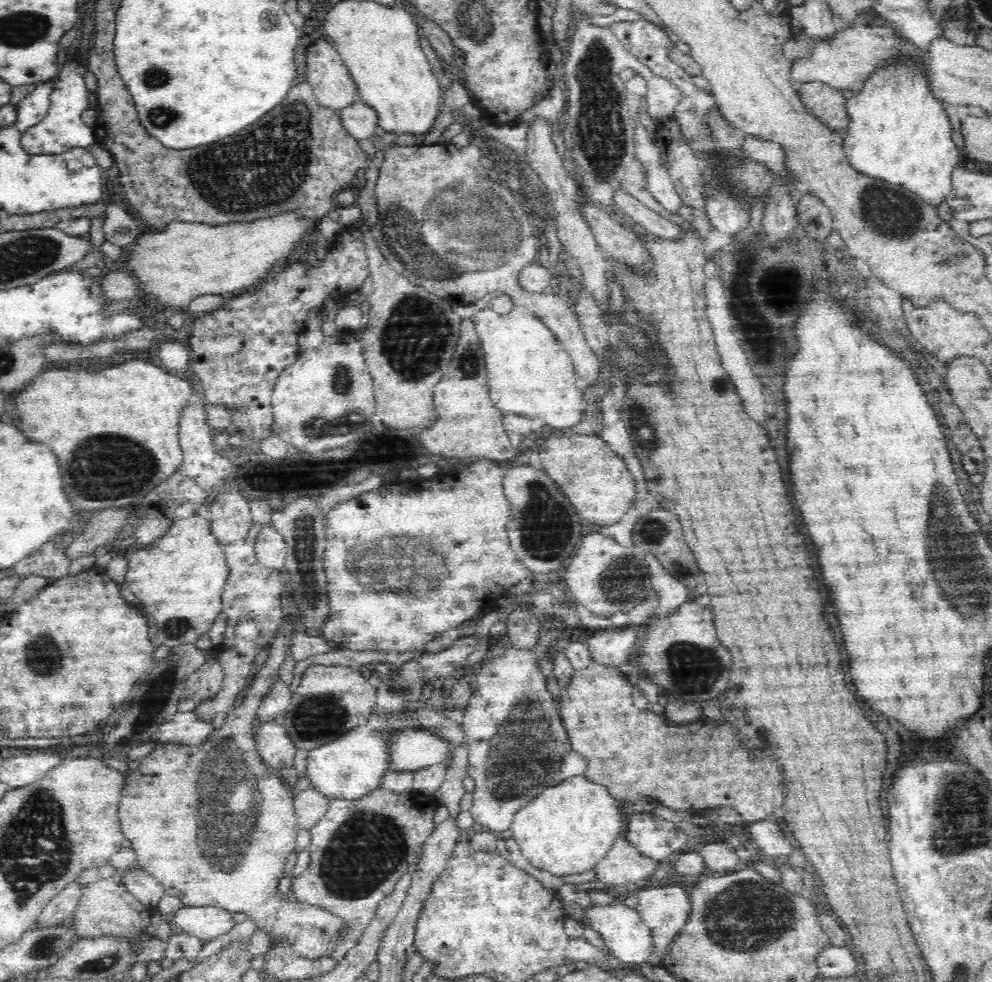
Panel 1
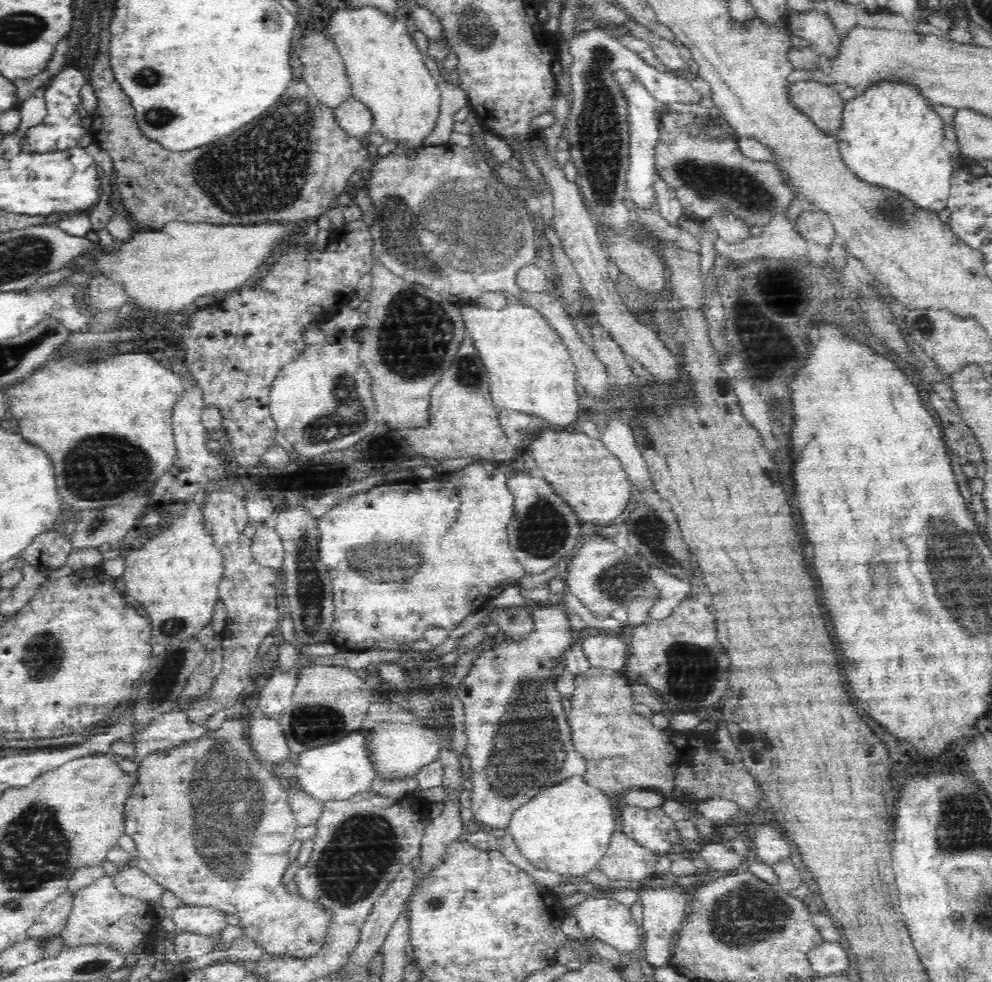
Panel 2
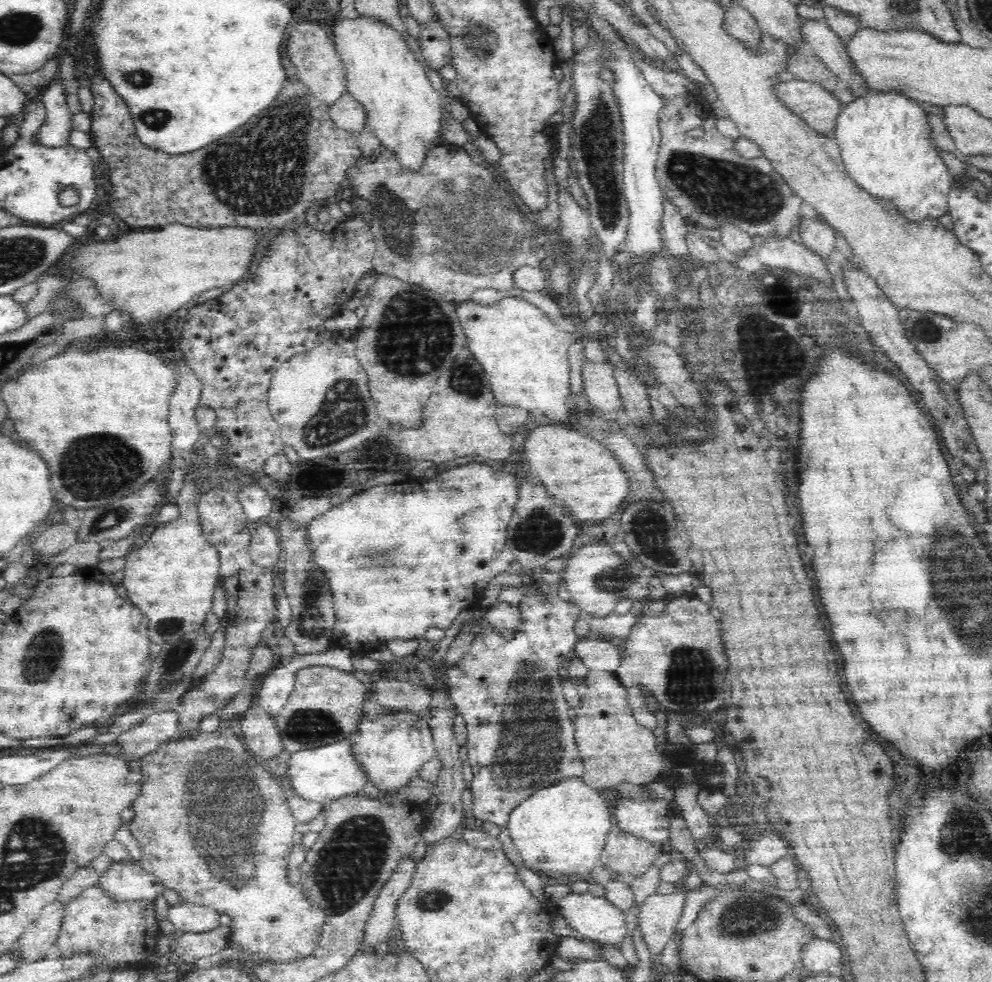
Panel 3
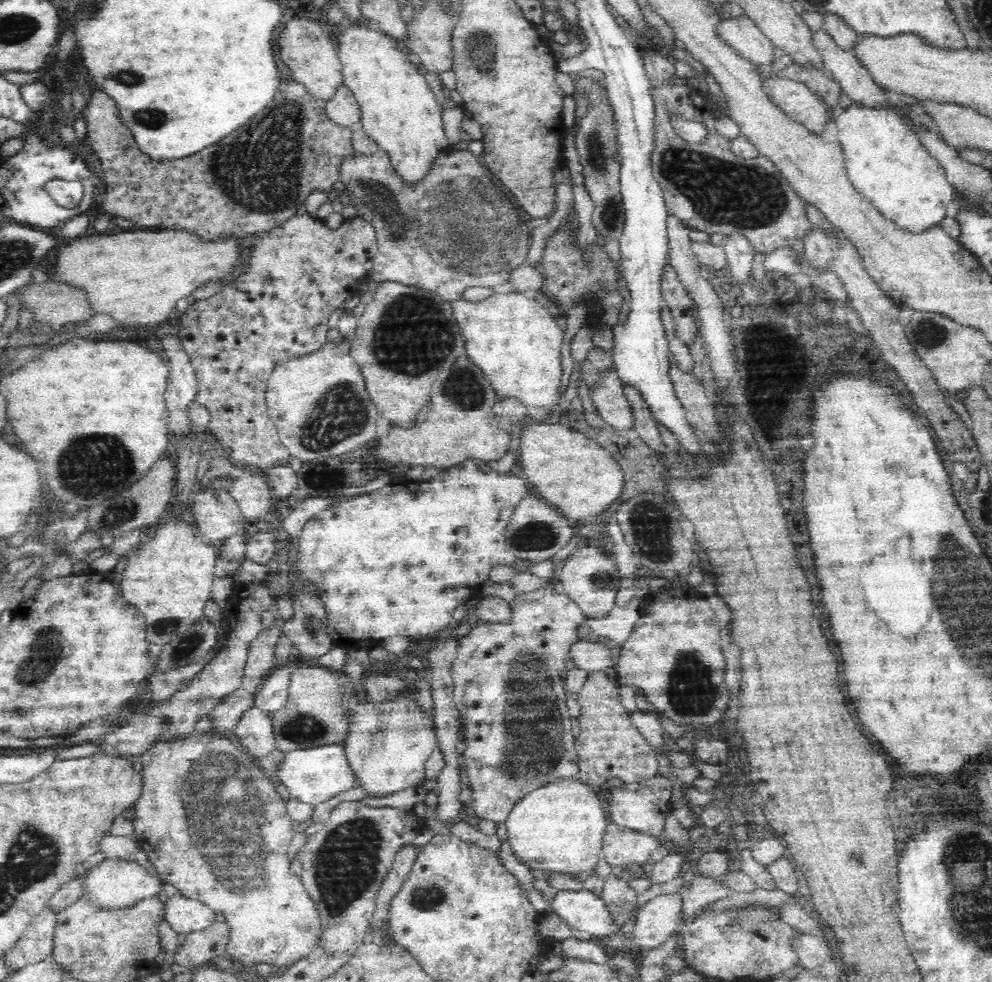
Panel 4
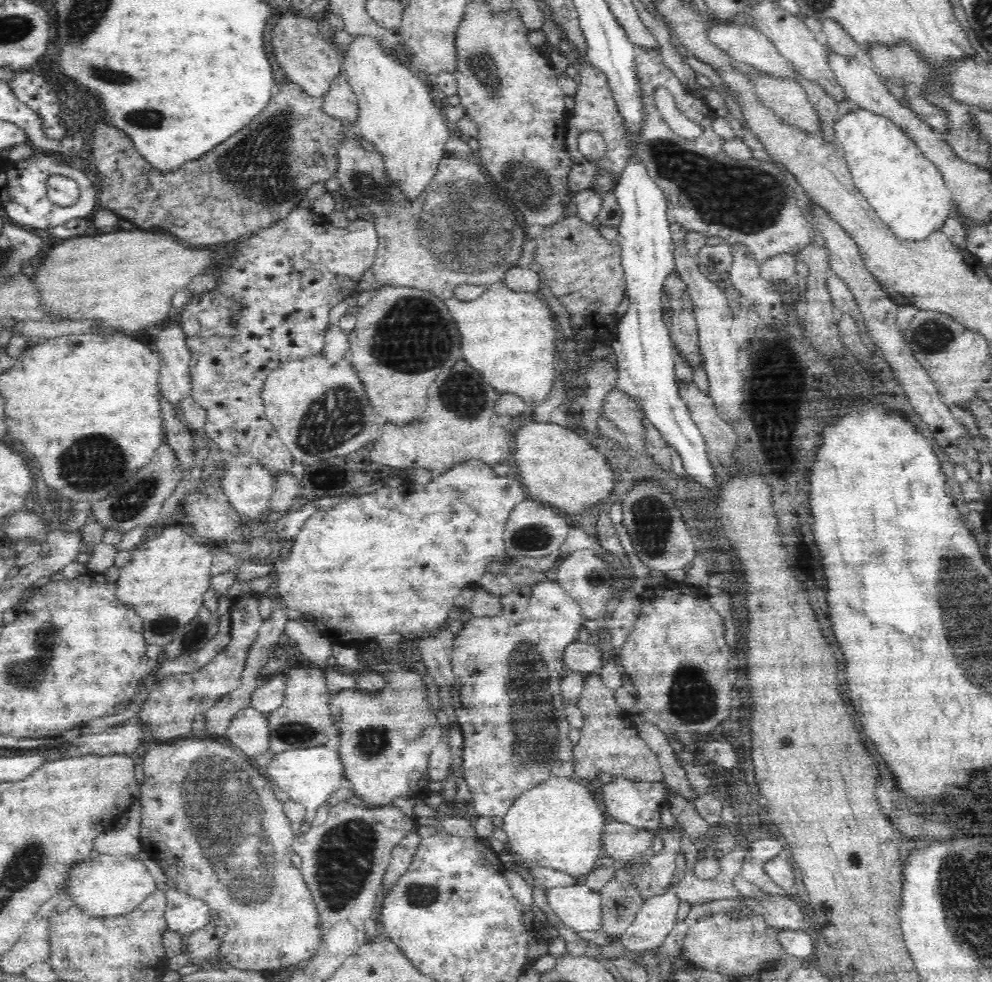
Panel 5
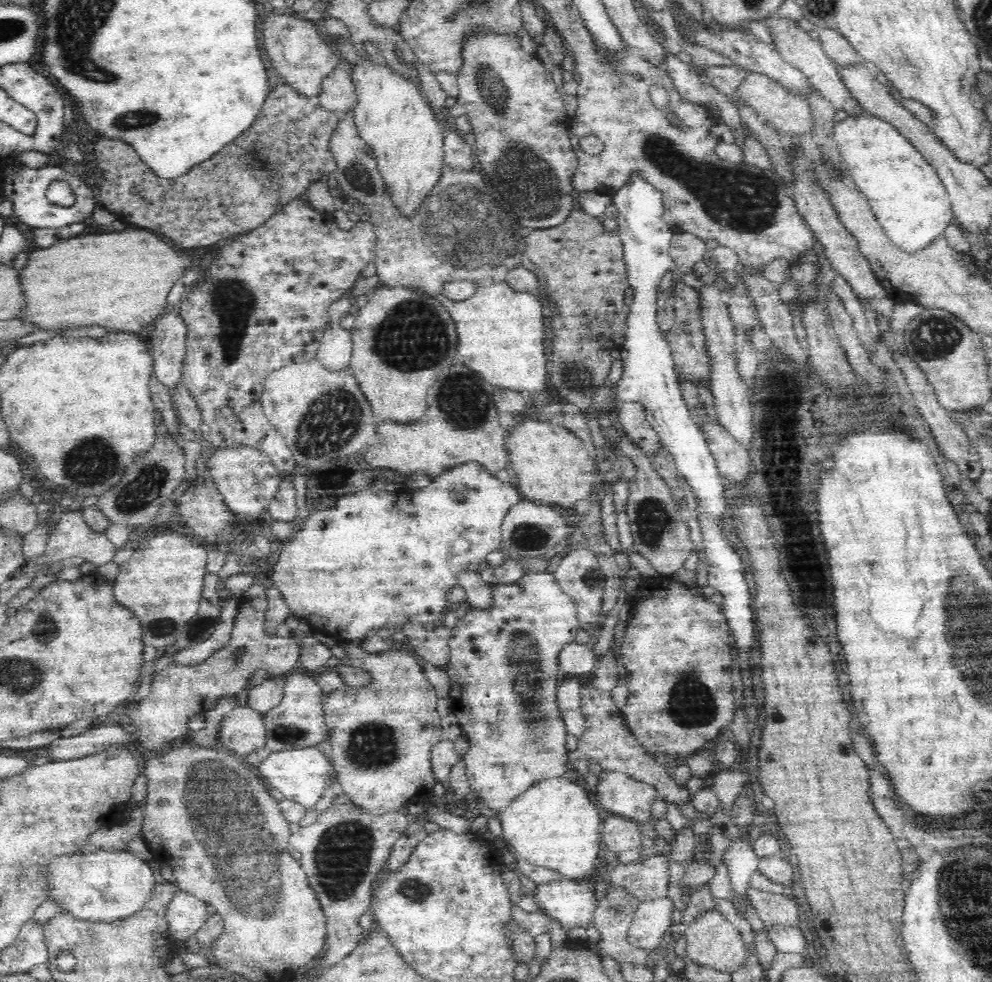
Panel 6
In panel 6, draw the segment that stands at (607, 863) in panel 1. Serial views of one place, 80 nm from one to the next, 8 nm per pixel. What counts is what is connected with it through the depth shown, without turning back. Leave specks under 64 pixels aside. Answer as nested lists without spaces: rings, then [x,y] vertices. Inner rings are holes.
[[[611,813],[608,818],[604,818],[604,820],[601,822],[600,833],[601,840],[604,840],[606,843],[606,848],[617,854],[624,852],[625,850],[644,847],[647,844],[641,831],[639,822],[619,814]]]

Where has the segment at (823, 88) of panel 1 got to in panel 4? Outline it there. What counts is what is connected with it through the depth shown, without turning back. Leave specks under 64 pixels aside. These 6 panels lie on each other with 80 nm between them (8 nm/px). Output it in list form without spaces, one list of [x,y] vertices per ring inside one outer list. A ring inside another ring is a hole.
[[[785,77],[767,78],[762,90],[774,106],[794,122],[819,135],[829,122],[825,105],[803,83]]]

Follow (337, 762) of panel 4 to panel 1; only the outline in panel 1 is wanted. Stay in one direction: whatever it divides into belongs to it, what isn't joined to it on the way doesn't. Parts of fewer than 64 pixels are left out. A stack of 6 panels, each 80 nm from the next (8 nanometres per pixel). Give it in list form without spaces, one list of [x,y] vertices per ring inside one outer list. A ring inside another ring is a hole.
[[[384,679],[376,689],[377,702],[374,712],[366,724],[358,726],[344,734],[334,742],[329,742],[324,746],[319,746],[314,750],[309,750],[305,757],[306,777],[302,786],[310,786],[315,792],[332,799],[354,800],[365,797],[371,790],[379,788],[379,782],[383,774],[387,771],[387,742],[394,731],[405,726],[405,706],[407,696],[405,694],[396,695],[390,691],[390,683]]]

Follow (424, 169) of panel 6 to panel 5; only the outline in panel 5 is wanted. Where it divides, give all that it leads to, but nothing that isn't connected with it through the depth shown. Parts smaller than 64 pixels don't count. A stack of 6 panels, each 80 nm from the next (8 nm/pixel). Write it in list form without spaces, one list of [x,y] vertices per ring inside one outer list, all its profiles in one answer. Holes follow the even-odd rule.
[[[369,36],[353,38],[341,59],[348,83],[357,96],[359,111],[355,121],[366,142],[372,142],[383,158],[387,178],[401,192],[403,200],[413,202],[424,194],[445,157],[450,130],[444,113],[432,100],[427,82],[422,82],[415,68],[386,56]]]

